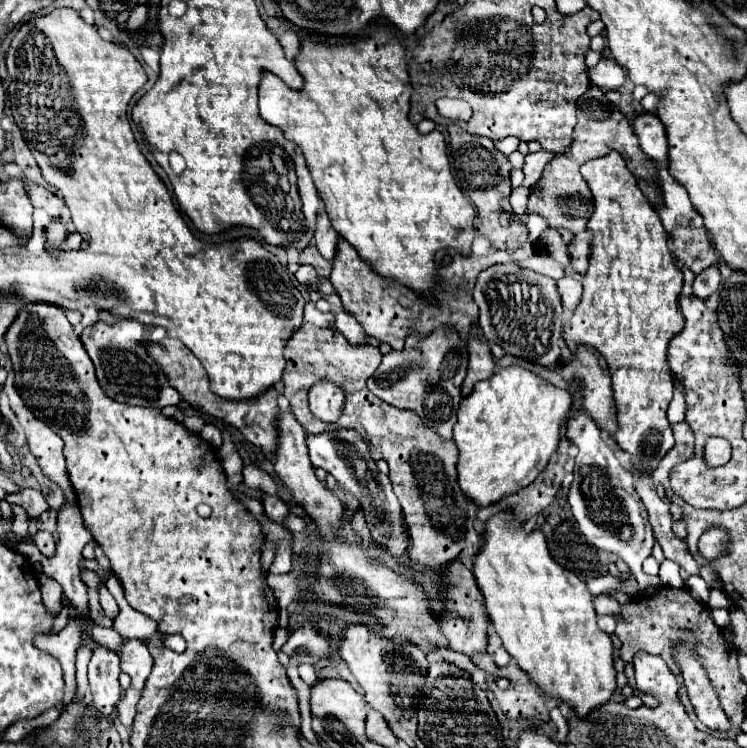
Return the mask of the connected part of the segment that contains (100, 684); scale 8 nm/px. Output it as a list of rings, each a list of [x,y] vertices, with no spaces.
[[[96,646],[92,650],[92,660],[88,664],[88,682],[94,698],[92,706],[100,712],[102,718],[112,716],[122,698],[118,676],[120,676],[118,654],[108,648]]]

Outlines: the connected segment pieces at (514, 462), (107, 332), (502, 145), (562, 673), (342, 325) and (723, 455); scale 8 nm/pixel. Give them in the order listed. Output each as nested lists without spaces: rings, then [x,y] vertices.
[[[520,366],[502,368],[488,380],[482,380],[474,386],[474,392],[460,402],[458,422],[454,426],[452,440],[458,446],[458,486],[476,506],[490,506],[504,496],[518,492],[520,488],[532,484],[536,476],[546,468],[550,456],[556,452],[560,442],[560,432],[568,418],[572,406],[572,396],[568,390],[554,388],[546,380],[538,378],[530,370]]]
[[[98,320],[96,324],[78,332],[80,342],[84,344],[90,360],[96,368],[96,378],[102,390],[124,404],[148,406],[148,408],[166,408],[180,402],[180,394],[170,386],[166,374],[160,366],[148,356],[144,348],[144,328],[136,320],[116,320],[114,326]]]
[[[502,138],[502,140],[498,140],[496,142],[496,148],[502,152],[502,154],[512,154],[512,152],[516,152],[518,150],[518,144],[520,144],[520,138]]]
[[[510,512],[494,514],[488,520],[484,550],[474,560],[474,578],[486,598],[486,612],[502,638],[504,648],[546,696],[568,704],[578,718],[586,718],[594,708],[612,698],[616,690],[612,640],[596,624],[594,602],[586,584],[552,560],[542,530],[534,530],[528,536],[524,534],[524,524]]]
[[[338,312],[334,326],[348,338],[348,342],[352,342],[352,346],[368,344],[368,336],[364,334],[364,328],[354,320],[354,316],[346,312]]]
[[[708,438],[704,442],[704,462],[708,466],[722,466],[730,460],[730,442],[724,438]]]

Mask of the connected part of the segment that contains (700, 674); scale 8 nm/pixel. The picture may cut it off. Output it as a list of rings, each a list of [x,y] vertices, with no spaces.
[[[682,644],[676,648],[674,654],[682,668],[686,692],[688,692],[690,704],[692,704],[698,720],[704,726],[708,726],[710,730],[726,730],[730,726],[728,716],[724,714],[720,700],[704,672],[704,668],[700,666],[696,654],[692,654],[692,648],[688,644]]]

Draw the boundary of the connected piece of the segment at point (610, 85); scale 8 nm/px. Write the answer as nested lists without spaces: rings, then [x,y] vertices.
[[[602,56],[600,62],[588,70],[590,80],[598,86],[598,88],[606,88],[606,90],[616,90],[624,84],[626,72],[624,68],[620,68],[614,60]]]

